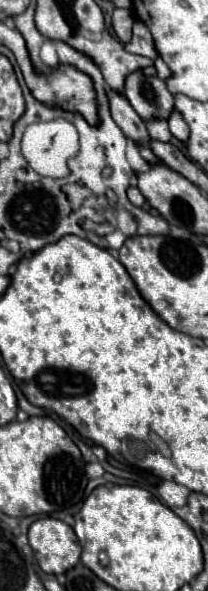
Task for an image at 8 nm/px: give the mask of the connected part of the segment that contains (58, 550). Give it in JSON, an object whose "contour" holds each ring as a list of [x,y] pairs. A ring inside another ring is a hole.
{"contour":[[[46,515],[36,519],[28,531],[30,547],[44,573],[66,573],[80,559],[80,543],[70,525]]]}

